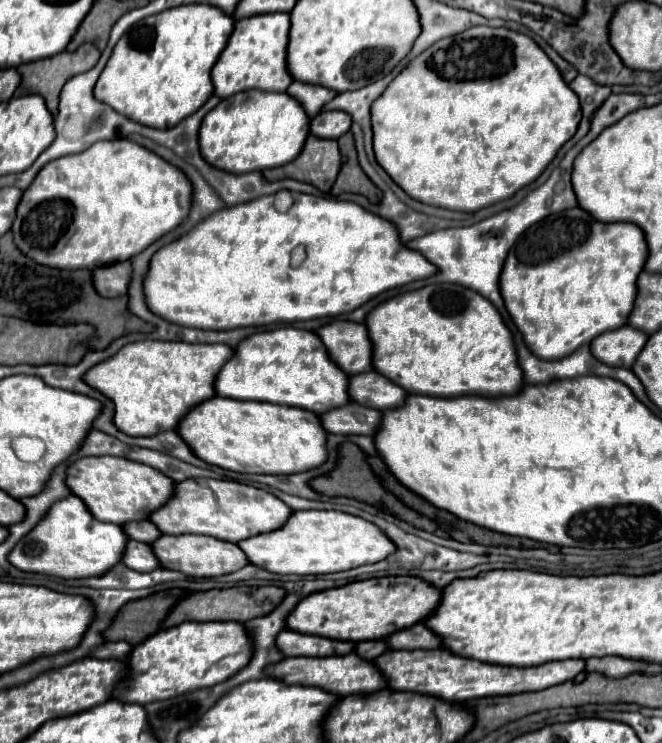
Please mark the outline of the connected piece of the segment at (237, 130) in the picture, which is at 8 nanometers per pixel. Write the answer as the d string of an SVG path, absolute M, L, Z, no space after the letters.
M246 91L236 93L228 99L222 99L204 119L198 133L200 153L206 163L220 171L228 173L248 173L256 169L268 169L268 167L280 167L290 163L302 149L306 135L310 133L310 119L302 115L302 107L290 99L286 93L270 93L270 91Z

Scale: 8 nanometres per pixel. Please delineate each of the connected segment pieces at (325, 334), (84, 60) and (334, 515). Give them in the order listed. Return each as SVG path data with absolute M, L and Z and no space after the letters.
M332 321L318 331L330 359L346 373L356 375L372 369L372 343L368 339L366 325L354 321Z
M84 43L80 45L74 53L68 53L68 51L62 51L58 55L52 55L48 59L40 59L40 61L34 61L34 63L24 63L20 67L16 67L16 71L20 73L22 81L16 89L16 95L28 95L28 93L38 93L44 97L46 101L46 107L48 111L54 115L58 111L58 95L66 83L66 79L70 79L72 75L78 75L78 73L84 73L88 71L90 67L94 67L94 63L100 59L100 51L92 45L92 43Z
M294 511L278 531L248 537L246 541L240 541L238 547L252 565L280 575L324 575L346 571L382 561L394 551L390 539L386 539L374 523L340 511Z

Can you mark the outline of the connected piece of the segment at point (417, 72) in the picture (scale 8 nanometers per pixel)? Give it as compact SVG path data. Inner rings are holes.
M470 27L454 37L440 39L438 43L430 45L426 51L422 51L418 57L408 61L408 67L402 69L394 81L384 89L384 93L372 103L370 107L372 115L372 133L374 133L374 153L380 167L398 183L412 199L444 207L452 211L478 211L482 207L494 205L498 201L504 201L512 197L522 187L530 185L538 175L548 167L548 163L556 157L558 149L574 135L582 111L578 107L578 97L570 87L564 83L560 71L554 67L554 63L548 59L548 55L526 35L510 31L510 29L494 29L494 27Z

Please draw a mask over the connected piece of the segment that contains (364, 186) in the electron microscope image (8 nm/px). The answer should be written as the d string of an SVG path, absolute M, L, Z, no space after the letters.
M344 133L342 137L338 137L338 145L340 145L340 153L342 153L342 169L338 173L338 179L332 187L332 195L338 193L358 193L368 197L372 203L382 199L382 191L364 175L364 171L358 165L358 157L356 157L356 149L354 149L354 139L352 133Z

